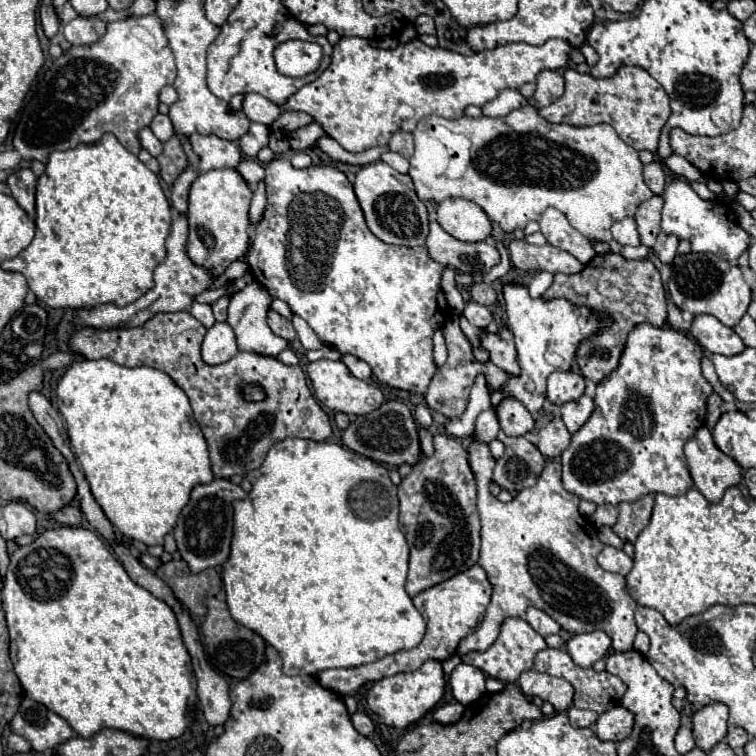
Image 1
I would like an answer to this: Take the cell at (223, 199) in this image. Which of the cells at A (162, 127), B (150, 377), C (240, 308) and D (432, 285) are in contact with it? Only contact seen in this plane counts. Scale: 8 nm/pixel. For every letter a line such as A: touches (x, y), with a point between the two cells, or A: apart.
A: apart
B: apart
C: apart
D: touches (247, 251)

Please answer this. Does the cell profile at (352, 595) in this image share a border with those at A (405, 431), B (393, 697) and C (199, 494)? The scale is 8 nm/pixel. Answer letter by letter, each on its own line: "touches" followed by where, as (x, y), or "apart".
A: touches (361, 454)
B: apart
C: touches (232, 528)

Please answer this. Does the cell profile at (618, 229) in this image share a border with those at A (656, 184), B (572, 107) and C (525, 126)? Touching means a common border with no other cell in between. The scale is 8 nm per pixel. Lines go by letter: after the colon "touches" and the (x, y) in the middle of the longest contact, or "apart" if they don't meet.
A: apart
B: apart
C: touches (618, 220)

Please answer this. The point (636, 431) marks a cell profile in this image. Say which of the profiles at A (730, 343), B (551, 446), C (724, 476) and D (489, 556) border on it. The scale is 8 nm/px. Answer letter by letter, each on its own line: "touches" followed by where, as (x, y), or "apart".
A: touches (698, 343)
B: touches (567, 447)
C: touches (685, 457)
D: touches (563, 485)

